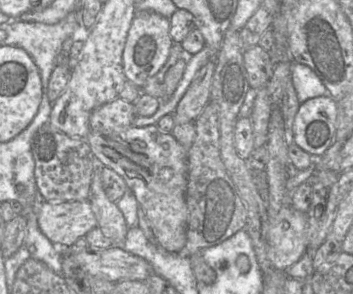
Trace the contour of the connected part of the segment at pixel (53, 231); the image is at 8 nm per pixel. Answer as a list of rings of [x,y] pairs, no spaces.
[[[89,200],[44,202],[38,214],[41,232],[60,249],[71,247],[97,224]]]

